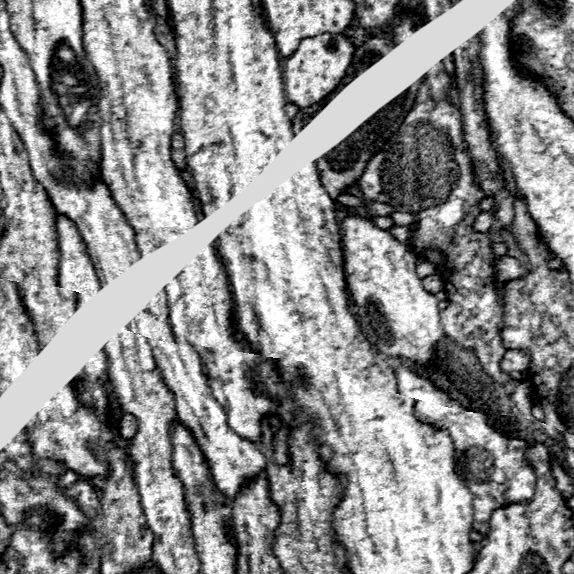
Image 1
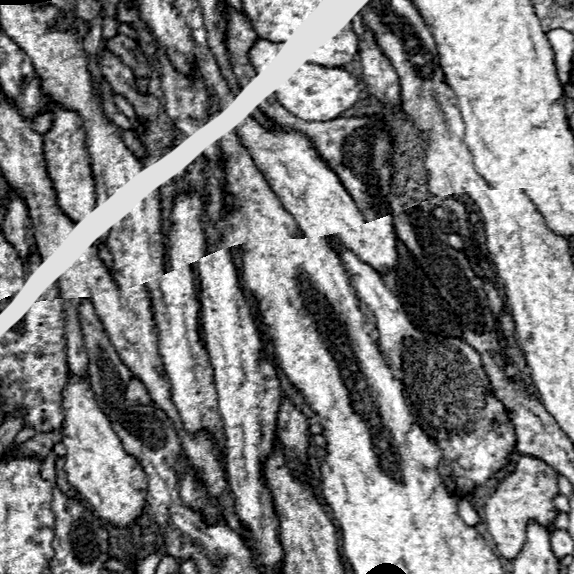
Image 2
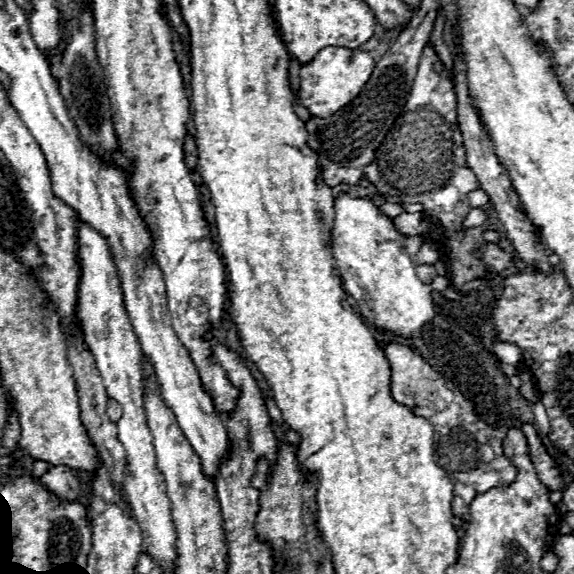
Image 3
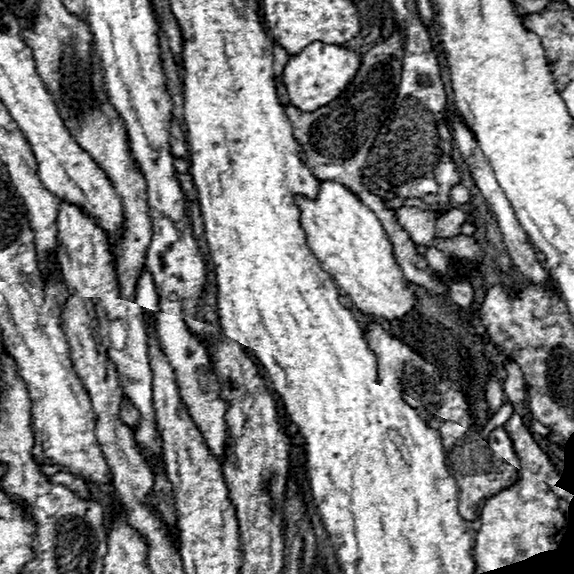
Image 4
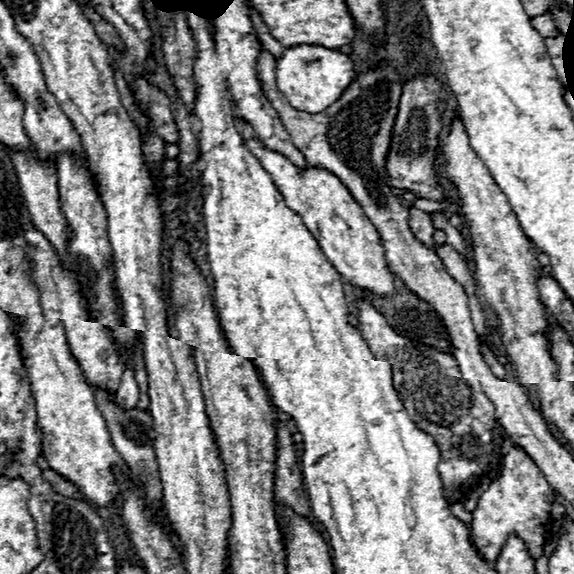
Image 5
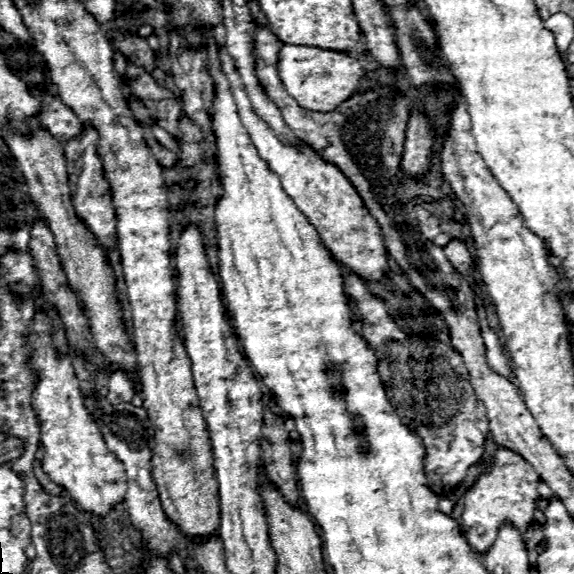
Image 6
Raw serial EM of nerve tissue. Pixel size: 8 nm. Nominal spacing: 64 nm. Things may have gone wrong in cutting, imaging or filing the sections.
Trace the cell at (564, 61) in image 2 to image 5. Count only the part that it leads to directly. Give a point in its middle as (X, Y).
(544, 24)

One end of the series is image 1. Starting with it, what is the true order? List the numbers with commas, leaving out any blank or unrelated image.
1, 3, 4, 5, 6, 2

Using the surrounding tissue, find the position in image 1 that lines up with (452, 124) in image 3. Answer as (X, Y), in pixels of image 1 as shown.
(454, 133)

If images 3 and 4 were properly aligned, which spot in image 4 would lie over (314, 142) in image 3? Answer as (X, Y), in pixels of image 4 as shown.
(302, 137)

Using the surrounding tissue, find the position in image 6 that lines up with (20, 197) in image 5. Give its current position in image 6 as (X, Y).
(29, 199)

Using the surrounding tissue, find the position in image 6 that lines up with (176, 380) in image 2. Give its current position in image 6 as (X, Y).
(156, 376)

